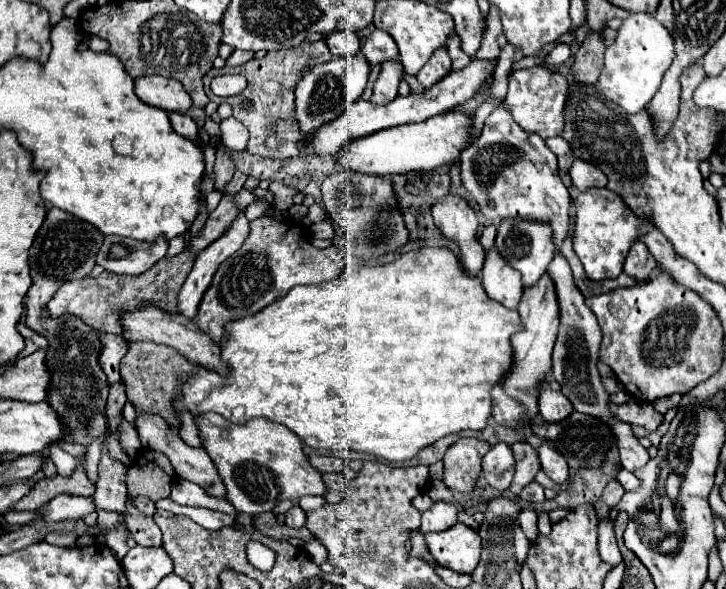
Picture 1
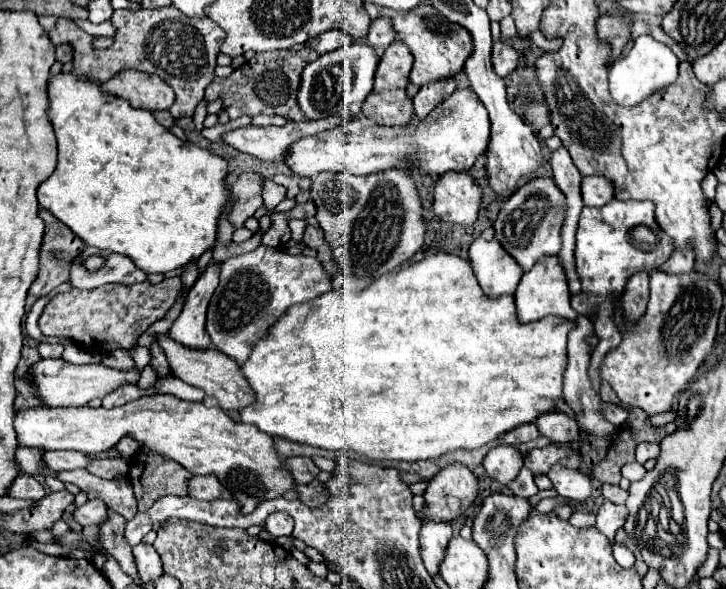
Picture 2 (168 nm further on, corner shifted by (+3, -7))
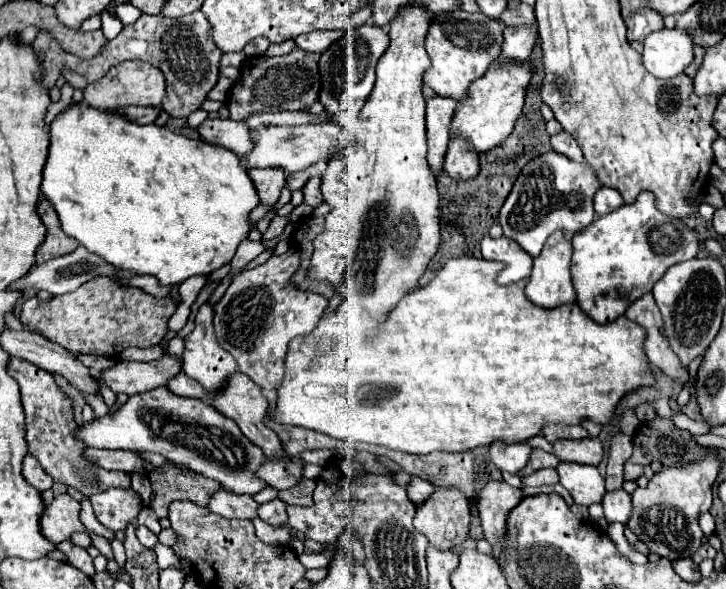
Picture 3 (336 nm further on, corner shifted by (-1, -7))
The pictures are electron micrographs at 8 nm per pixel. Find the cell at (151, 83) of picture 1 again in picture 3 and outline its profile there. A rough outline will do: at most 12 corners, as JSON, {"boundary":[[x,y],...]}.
{"boundary":[[128,60],[88,84],[84,102],[98,110],[160,108],[164,76]]}

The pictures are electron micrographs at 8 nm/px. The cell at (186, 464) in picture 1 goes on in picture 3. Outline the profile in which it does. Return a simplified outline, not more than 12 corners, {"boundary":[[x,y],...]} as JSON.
{"boundary":[[222,488],[210,498],[214,514],[236,520],[254,520],[252,496]]}

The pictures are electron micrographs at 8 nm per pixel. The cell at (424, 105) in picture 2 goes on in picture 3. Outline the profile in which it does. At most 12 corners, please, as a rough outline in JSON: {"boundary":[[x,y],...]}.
{"boundary":[[426,102],[428,164],[442,170],[456,102]]}

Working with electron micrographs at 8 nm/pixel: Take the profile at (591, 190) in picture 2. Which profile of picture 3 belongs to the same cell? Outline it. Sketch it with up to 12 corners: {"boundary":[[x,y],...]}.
{"boundary":[[600,188],[594,196],[598,216],[624,204],[618,190]]}

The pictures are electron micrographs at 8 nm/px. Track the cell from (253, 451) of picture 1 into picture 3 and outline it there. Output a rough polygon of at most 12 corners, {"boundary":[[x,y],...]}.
{"boundary":[[130,396],[78,436],[256,494],[264,454],[204,400]]}

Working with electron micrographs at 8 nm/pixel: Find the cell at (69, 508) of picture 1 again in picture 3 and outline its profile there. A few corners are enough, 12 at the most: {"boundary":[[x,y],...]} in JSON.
{"boundary":[[134,488],[90,498],[96,518],[118,532],[142,510]]}

